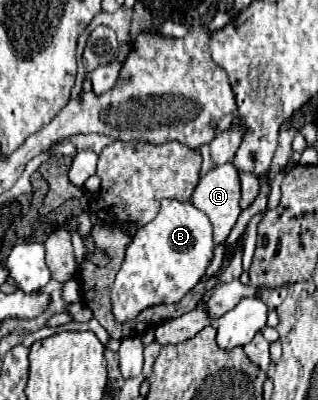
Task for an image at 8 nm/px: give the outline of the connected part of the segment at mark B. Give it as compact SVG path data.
M163 199L161 201L161 209L159 215L137 229L137 233L133 235L131 245L127 247L127 255L125 261L117 273L117 279L113 283L113 291L111 291L111 311L117 323L127 323L133 321L135 317L151 307L151 305L159 305L159 303L177 303L187 291L191 291L205 275L205 269L213 257L213 235L211 235L211 223L209 217L195 209L191 201L175 201L175 199Z

